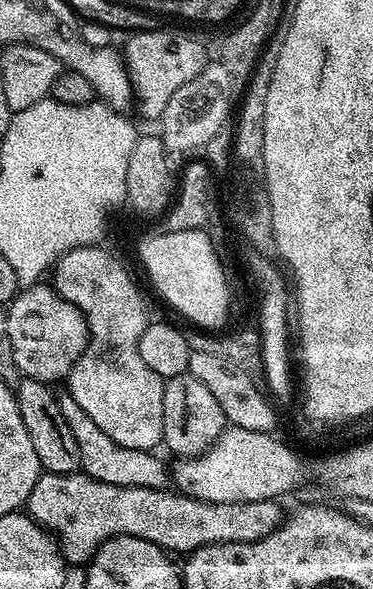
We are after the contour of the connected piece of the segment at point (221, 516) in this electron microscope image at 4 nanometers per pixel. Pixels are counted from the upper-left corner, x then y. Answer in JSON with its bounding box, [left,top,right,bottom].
[27,470,283,566]

